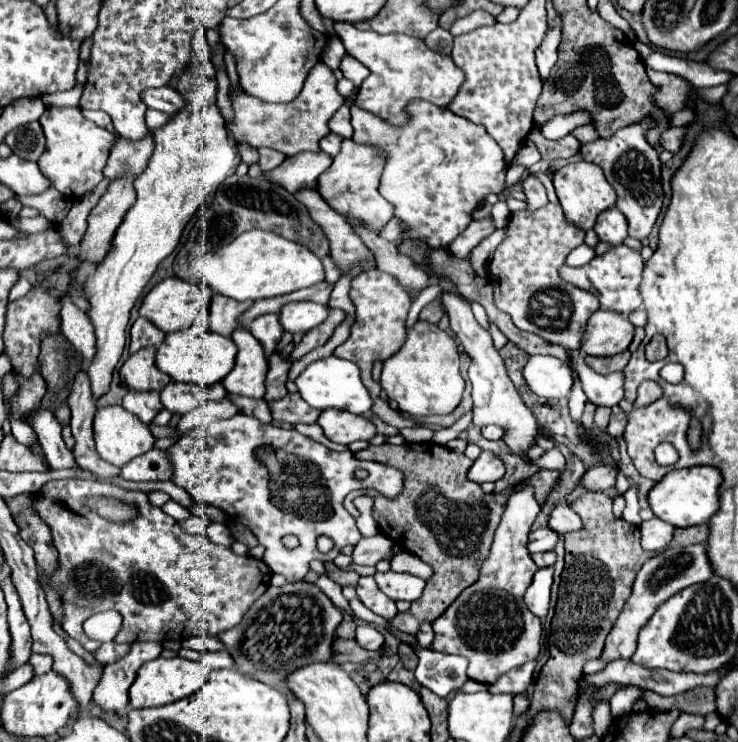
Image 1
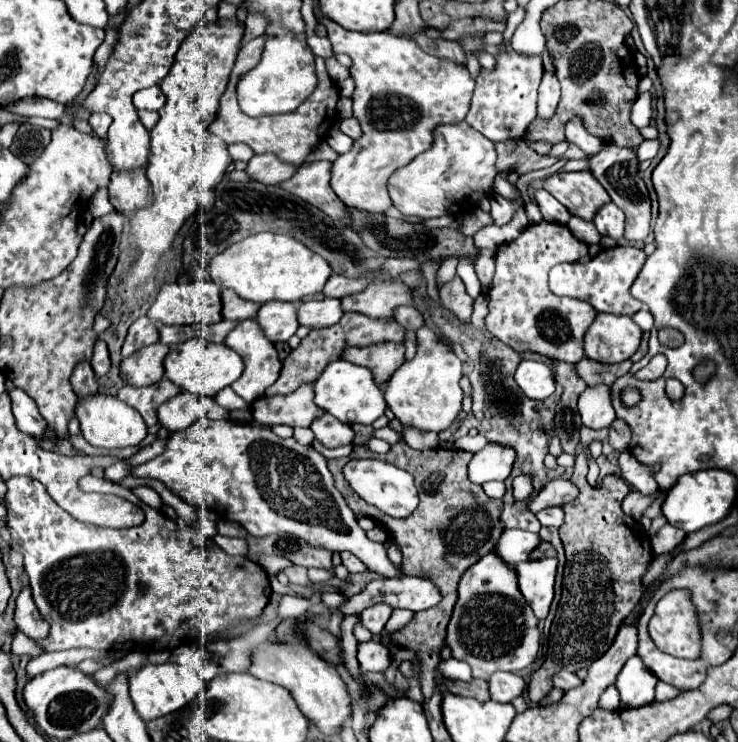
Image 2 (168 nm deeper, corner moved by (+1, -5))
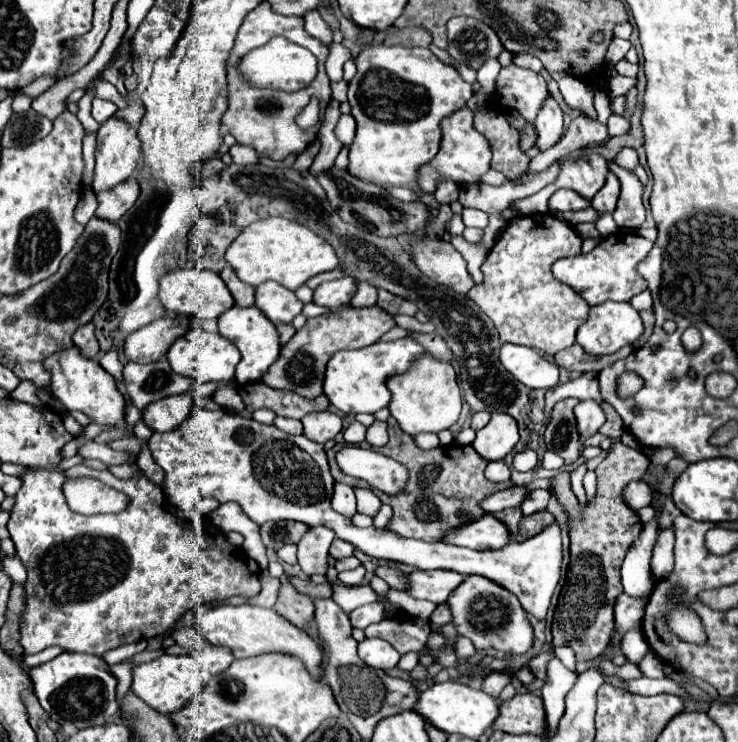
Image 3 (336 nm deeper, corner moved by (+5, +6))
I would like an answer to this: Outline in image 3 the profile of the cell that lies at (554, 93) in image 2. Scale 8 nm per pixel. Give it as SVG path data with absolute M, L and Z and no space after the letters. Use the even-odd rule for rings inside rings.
M549 94L545 98L545 104L541 106L537 118L535 118L535 128L537 128L537 146L539 150L545 150L553 144L557 144L557 140L563 134L563 112L559 108L559 104L555 102L553 94Z

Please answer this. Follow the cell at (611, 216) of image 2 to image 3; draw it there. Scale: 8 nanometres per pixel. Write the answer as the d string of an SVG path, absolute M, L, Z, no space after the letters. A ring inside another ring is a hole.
M609 172L605 186L593 196L591 208L597 210L599 214L613 214L617 208L617 198L619 198L619 180L613 172Z

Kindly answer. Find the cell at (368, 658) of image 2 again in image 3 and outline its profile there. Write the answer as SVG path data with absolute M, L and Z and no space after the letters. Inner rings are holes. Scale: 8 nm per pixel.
M365 638L359 642L359 658L371 666L371 668L377 668L377 670L389 670L393 668L401 654L385 640L381 638Z

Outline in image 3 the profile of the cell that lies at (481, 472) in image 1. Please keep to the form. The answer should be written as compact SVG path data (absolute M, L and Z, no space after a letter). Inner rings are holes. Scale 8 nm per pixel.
M493 414L489 424L477 432L473 448L487 462L497 462L503 460L515 448L517 442L517 422L505 414Z

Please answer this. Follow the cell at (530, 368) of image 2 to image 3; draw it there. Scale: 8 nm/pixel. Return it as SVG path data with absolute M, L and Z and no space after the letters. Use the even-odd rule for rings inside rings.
M503 344L501 346L501 364L511 372L521 384L529 388L555 388L559 384L559 368L545 356L537 354L527 346Z

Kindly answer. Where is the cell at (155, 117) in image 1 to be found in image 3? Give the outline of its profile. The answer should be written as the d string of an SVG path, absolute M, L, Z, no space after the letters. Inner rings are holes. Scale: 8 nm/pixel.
M129 98L129 100L127 100L127 108L117 111L117 116L125 118L125 120L127 120L127 122L131 122L133 126L139 126L139 122L141 122L143 114L145 114L143 104L139 104L139 102L137 102L137 100L133 100L133 98Z

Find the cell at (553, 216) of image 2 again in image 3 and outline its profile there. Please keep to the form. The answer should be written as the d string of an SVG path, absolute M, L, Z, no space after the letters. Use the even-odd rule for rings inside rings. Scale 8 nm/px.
M557 190L549 198L549 210L551 212L569 212L569 210L583 210L589 208L589 200L581 198L573 190Z

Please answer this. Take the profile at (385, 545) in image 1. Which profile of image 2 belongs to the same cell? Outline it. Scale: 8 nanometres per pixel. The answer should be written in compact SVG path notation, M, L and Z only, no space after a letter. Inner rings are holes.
M343 551L341 553L341 559L343 559L343 565L347 567L347 571L349 573L363 573L367 567L353 555L353 553L349 553L349 551Z

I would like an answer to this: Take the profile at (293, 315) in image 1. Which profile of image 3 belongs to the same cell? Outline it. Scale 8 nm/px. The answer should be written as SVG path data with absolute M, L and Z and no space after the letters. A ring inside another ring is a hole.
M343 276L333 282L325 282L313 292L313 304L323 308L339 308L349 304L355 294L355 280L351 276Z

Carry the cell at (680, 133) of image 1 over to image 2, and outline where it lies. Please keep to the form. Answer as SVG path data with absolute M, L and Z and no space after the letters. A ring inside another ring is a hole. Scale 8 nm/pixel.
M651 139L651 141L643 141L643 143L637 147L637 159L639 159L639 161L645 161L645 159L653 159L657 151L659 151L659 141L657 141L657 139Z

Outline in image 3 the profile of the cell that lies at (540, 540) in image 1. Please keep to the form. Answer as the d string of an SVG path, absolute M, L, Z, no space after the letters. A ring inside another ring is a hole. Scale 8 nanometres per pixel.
M485 514L481 520L467 524L465 528L457 528L457 532L449 534L443 542L467 546L473 550L493 550L503 548L511 540L511 530L491 514Z

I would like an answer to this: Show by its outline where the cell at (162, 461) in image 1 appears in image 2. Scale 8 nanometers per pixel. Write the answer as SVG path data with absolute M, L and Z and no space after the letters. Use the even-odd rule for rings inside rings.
M119 461L119 463L115 463L115 465L111 465L111 467L105 469L105 477L111 479L111 481L117 481L117 479L127 477L129 471L131 471L131 467L129 467L127 463L121 463L121 461Z

